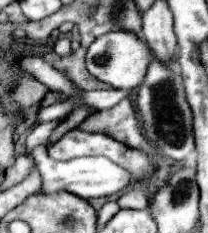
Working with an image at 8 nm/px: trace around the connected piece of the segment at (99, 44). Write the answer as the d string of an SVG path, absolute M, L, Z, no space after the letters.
M108 32L108 34L96 38L88 46L86 68L92 76L96 76L98 80L110 84L112 88L134 90L142 84L152 60L154 60L154 54L152 54L150 46L138 34L134 34L134 32Z

